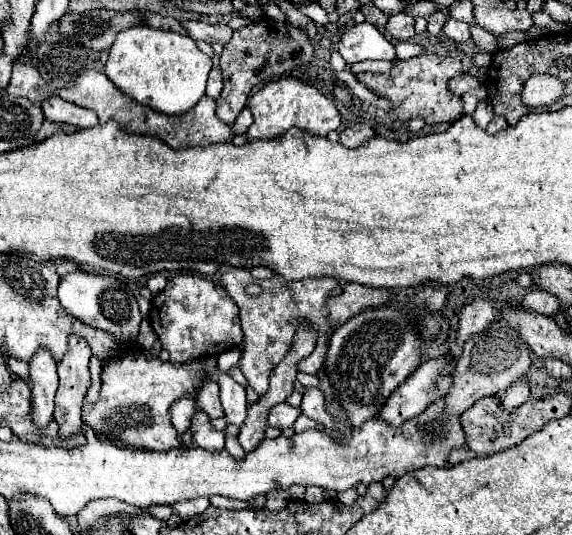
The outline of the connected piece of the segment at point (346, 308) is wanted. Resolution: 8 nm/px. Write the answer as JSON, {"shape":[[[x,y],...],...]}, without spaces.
{"shape":[[[347,284],[339,296],[327,300],[327,324],[331,328],[339,328],[341,324],[345,324],[349,318],[363,312],[365,308],[383,304],[389,296],[391,290]]]}

